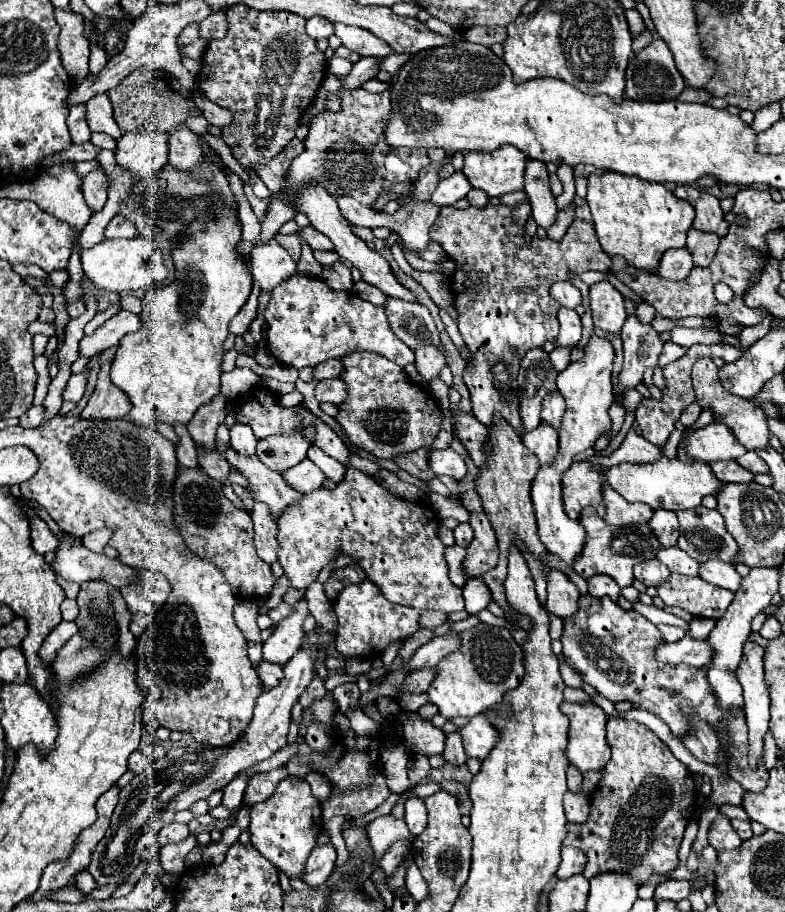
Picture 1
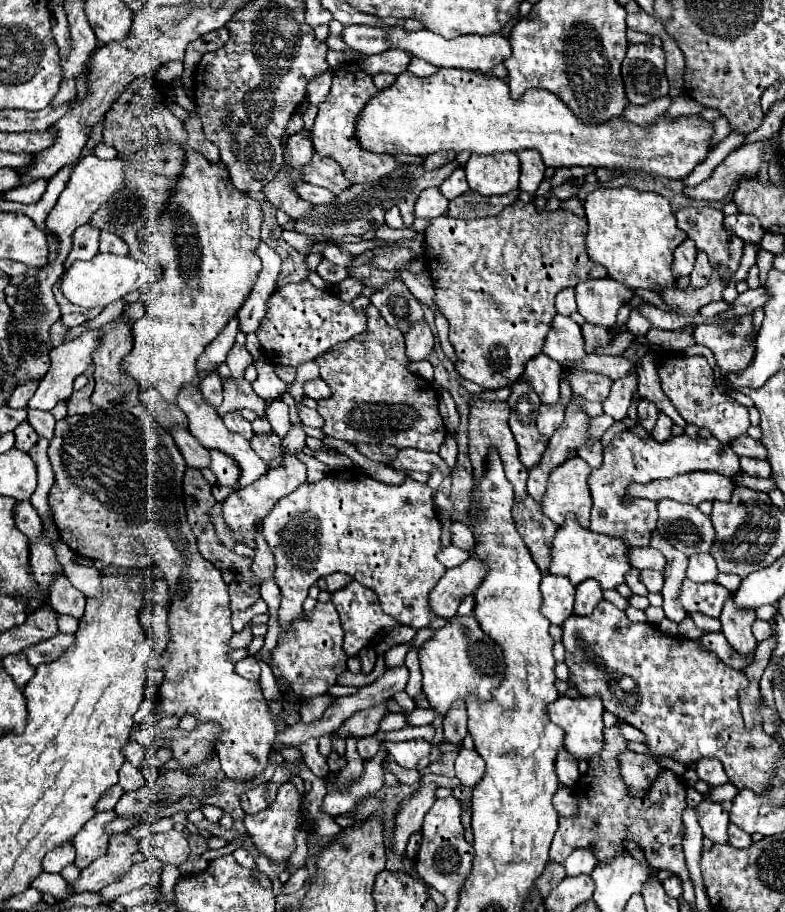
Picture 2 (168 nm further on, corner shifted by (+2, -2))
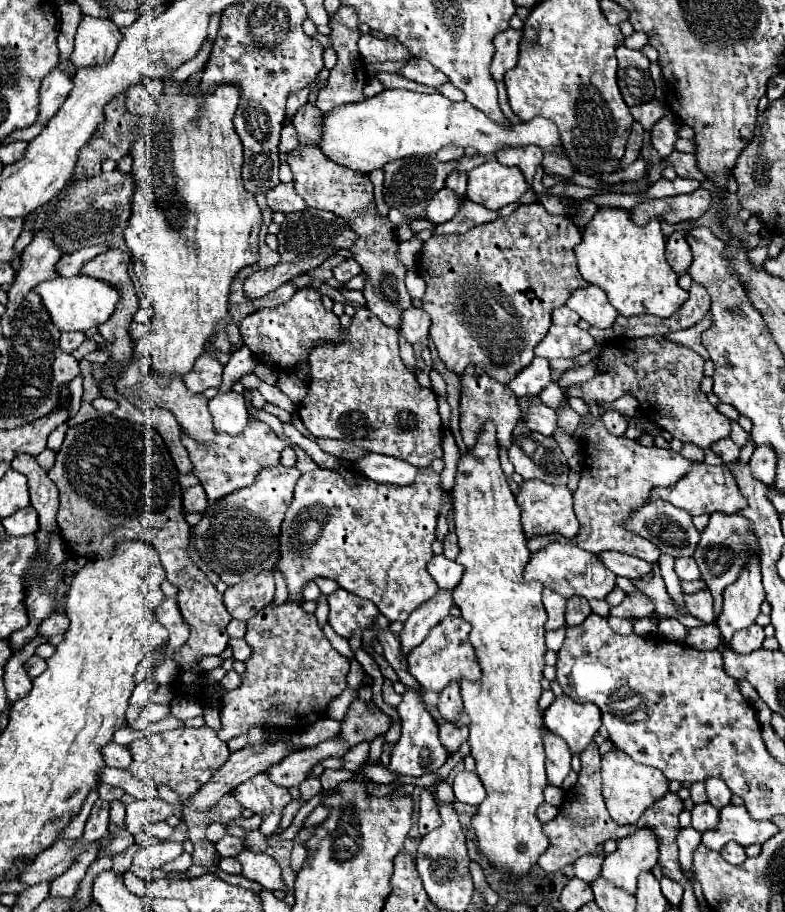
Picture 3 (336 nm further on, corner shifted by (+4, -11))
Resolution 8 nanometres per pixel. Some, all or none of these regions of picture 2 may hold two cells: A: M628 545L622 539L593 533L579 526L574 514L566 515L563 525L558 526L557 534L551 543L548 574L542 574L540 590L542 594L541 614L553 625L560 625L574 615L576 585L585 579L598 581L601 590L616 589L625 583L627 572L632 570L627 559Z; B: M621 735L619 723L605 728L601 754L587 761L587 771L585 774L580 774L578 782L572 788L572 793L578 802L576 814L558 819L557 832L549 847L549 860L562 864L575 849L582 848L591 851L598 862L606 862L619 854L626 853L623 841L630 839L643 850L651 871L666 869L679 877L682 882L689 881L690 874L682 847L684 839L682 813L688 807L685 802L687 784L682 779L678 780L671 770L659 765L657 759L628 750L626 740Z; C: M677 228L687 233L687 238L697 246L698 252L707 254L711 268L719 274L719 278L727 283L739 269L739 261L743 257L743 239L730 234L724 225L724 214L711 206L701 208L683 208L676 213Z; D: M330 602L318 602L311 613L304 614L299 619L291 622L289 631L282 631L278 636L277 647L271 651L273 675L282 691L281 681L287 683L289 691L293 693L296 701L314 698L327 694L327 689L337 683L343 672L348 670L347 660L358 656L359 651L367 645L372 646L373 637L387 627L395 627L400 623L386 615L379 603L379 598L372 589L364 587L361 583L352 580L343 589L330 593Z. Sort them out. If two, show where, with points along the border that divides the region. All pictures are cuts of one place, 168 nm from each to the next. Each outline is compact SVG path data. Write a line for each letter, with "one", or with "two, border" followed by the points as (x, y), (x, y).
A: two, border (548, 574), (562, 575), (575, 586)
B: two, border (627, 750), (623, 750), (616, 757), (616, 762), (629, 795), (642, 797), (664, 769)
C: one
D: two, border (330, 601), (336, 610), (343, 631), (342, 650), (348, 657)

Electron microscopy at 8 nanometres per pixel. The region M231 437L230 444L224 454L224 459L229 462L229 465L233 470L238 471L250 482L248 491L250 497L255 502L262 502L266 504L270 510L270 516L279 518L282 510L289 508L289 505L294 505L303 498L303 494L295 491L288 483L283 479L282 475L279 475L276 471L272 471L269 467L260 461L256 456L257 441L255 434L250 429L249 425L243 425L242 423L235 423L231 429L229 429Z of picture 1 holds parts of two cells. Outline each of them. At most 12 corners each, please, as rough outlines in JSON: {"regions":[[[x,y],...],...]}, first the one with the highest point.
{"regions":[[[249,425],[229,429],[229,446],[243,457],[256,456],[257,441]],[[228,446],[224,457],[248,479],[250,497],[268,505],[270,516],[298,503],[282,475],[257,456],[243,457]]]}

